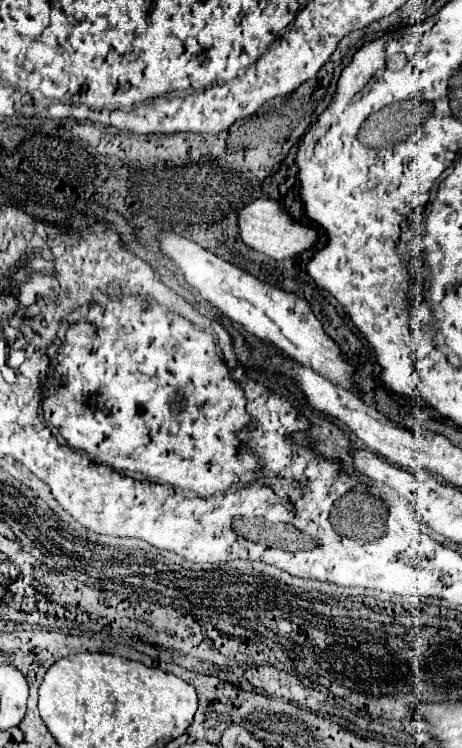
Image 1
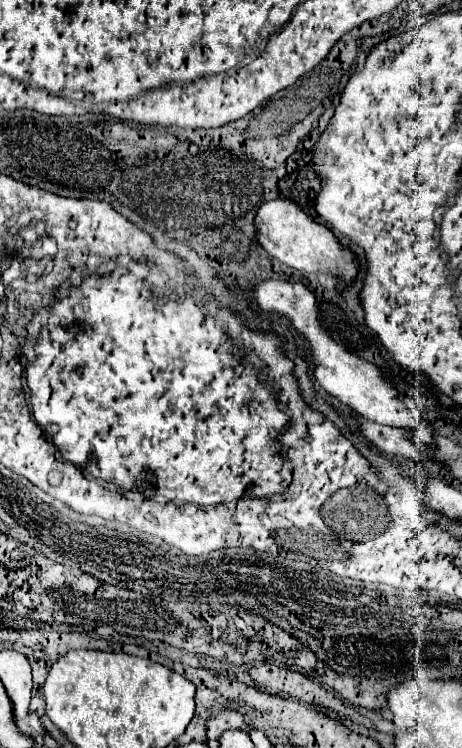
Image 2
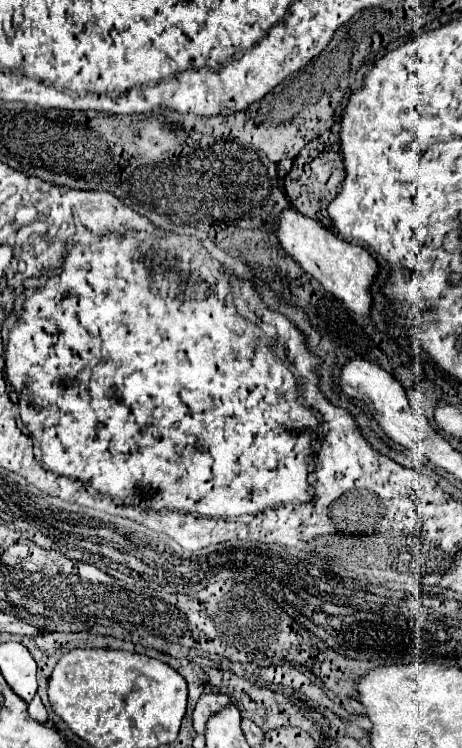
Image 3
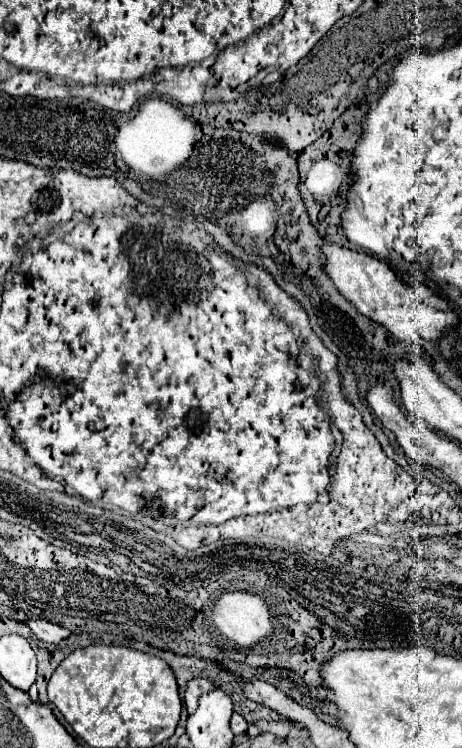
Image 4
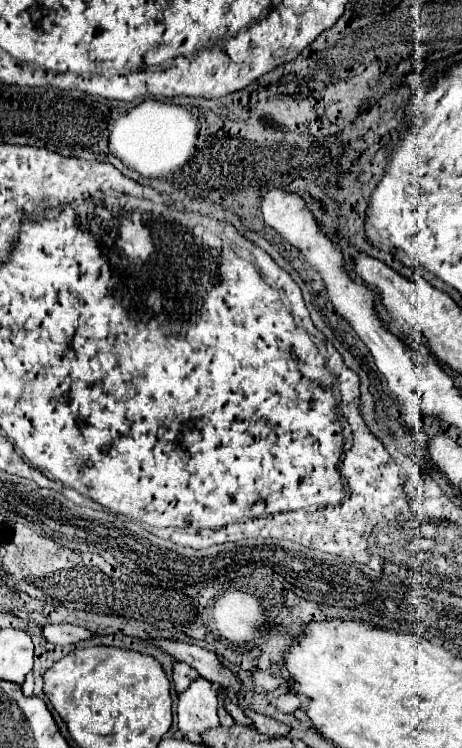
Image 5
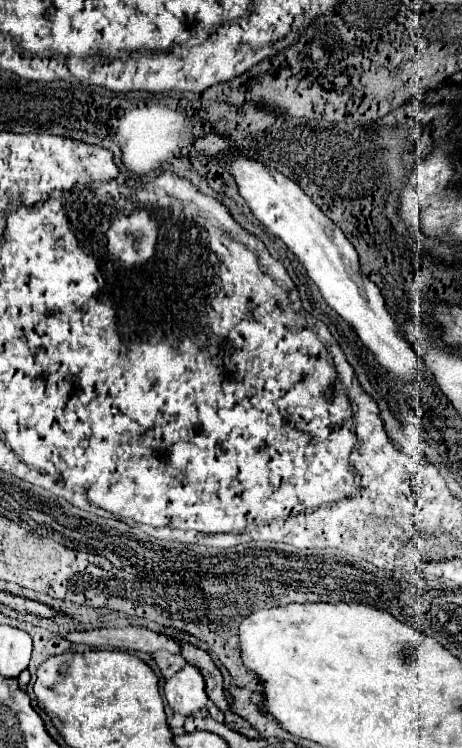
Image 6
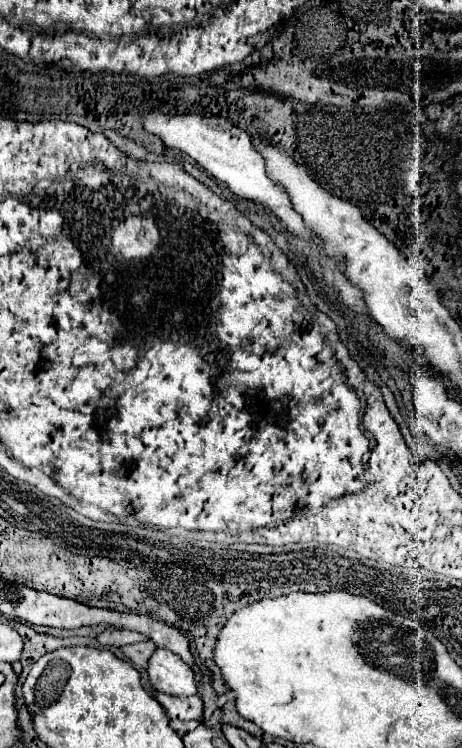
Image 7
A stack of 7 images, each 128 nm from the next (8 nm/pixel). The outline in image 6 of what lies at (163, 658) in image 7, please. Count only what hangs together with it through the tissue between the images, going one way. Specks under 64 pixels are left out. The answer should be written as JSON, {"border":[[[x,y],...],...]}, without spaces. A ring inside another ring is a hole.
{"border":[[[186,664],[180,674],[166,680],[164,696],[170,708],[184,718],[208,708],[210,702],[204,688],[204,676],[200,676],[200,672],[196,672],[196,668],[192,668],[190,664]]]}

